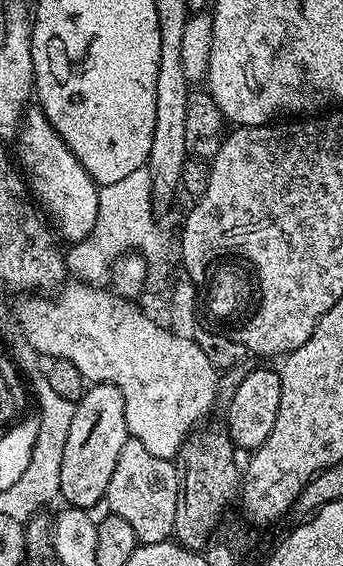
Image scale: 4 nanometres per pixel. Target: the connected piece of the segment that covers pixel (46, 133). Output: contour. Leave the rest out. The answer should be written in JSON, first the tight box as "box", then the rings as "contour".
{"box":[16,108,99,242],"contour":[[[27,108],[22,118],[22,127],[18,129],[17,144],[16,160],[27,189],[32,193],[37,207],[45,213],[49,223],[56,229],[57,235],[63,241],[66,239],[66,242],[85,239],[96,226],[99,185],[95,184],[88,170],[80,166],[76,154],[68,150],[68,146],[62,141],[60,134],[56,134],[41,108]]]}

